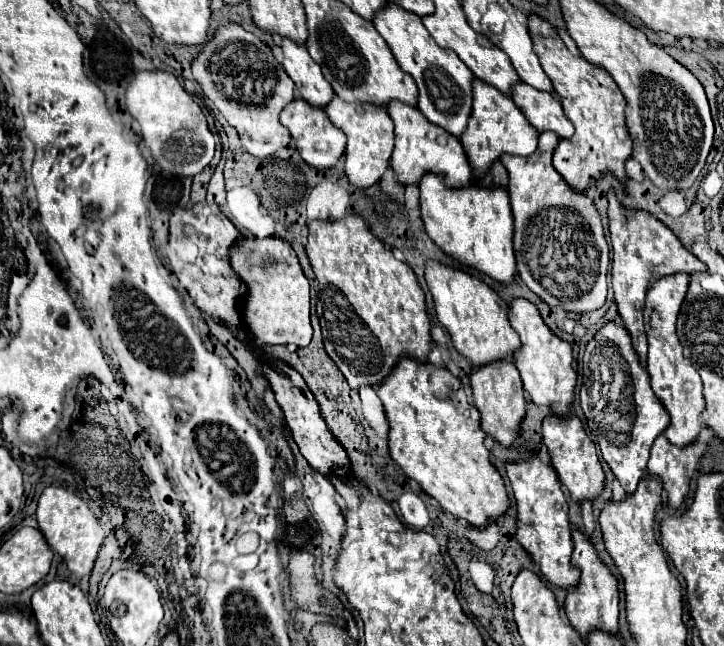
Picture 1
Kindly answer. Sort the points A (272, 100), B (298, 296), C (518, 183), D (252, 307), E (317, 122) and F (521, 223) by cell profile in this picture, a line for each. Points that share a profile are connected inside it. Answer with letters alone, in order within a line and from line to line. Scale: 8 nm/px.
A
B D
C F
E

